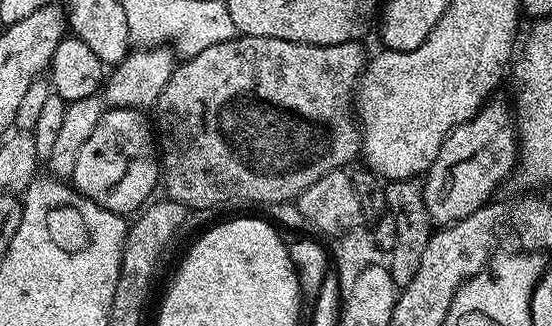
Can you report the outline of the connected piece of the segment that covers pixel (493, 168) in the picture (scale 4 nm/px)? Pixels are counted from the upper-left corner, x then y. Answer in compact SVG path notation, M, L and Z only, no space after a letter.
M494 99L483 105L482 110L464 124L455 125L452 132L444 139L444 143L440 147L440 155L436 155L432 167L426 170L424 180L421 182L424 207L428 207L428 215L435 226L455 225L460 219L468 219L468 215L472 215L472 211L487 204L495 196L495 194L493 195L494 188L509 173L511 176L515 172L520 160L516 117L507 102L505 105L504 102L498 100Z

